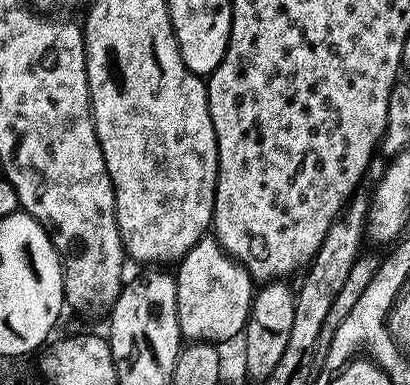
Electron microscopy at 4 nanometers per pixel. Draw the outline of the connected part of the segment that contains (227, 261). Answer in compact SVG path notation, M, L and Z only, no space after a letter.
M213 237L198 239L195 246L180 260L181 268L175 271L177 281L177 316L181 326L182 336L189 341L204 341L225 345L228 339L242 334L245 323L249 319L249 307L255 294L255 280L248 269L242 266L220 243Z

